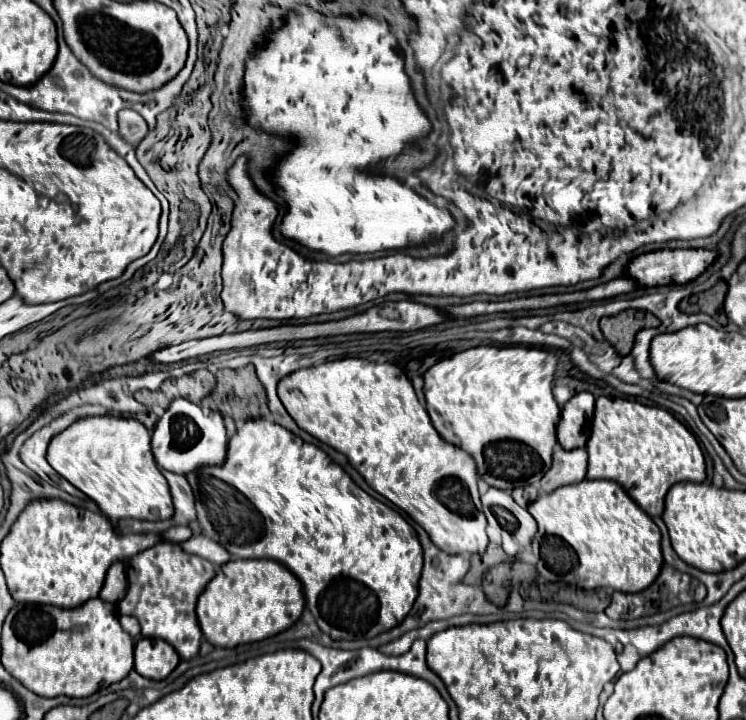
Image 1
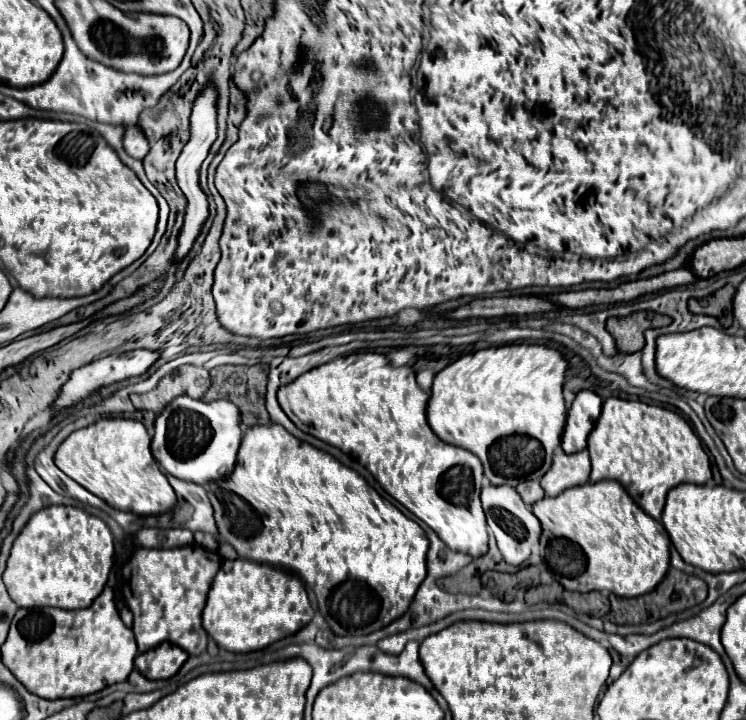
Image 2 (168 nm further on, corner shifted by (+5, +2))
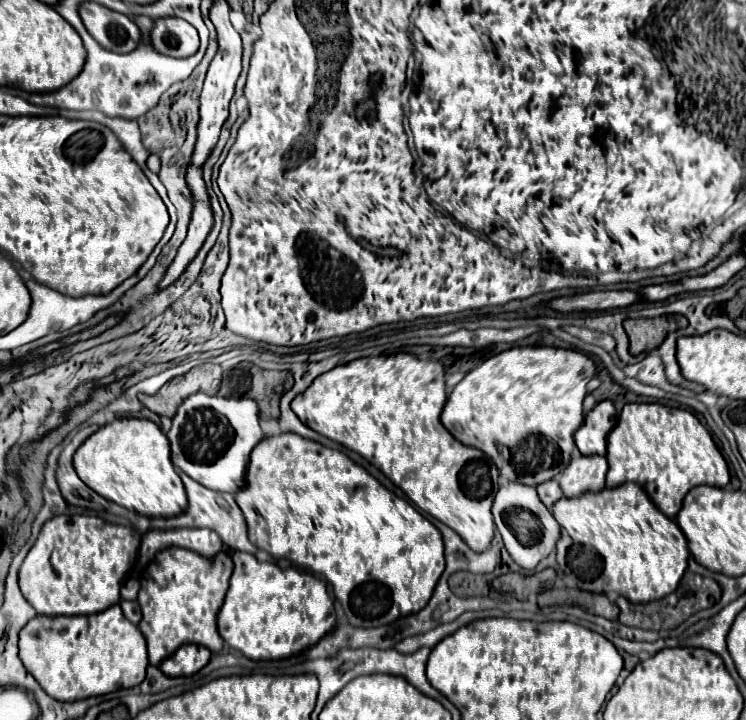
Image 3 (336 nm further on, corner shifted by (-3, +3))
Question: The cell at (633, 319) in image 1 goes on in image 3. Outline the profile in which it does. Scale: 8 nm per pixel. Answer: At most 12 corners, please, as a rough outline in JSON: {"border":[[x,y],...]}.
{"border":[[668,317],[624,319],[630,353],[656,349],[674,329]]}

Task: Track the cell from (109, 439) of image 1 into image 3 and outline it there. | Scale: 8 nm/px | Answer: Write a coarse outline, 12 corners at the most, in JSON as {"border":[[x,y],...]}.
{"border":[[116,419],[74,455],[78,477],[146,517],[186,505],[166,435]]}

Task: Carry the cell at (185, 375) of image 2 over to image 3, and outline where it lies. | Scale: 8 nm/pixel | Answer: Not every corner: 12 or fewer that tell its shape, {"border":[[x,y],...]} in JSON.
{"border":[[196,365],[156,395],[138,399],[154,413],[174,417],[178,405],[202,391],[216,395],[222,367]]}

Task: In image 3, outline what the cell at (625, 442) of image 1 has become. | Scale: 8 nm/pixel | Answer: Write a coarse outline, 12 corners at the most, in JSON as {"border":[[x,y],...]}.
{"border":[[626,403],[606,487],[632,481],[676,517],[728,465],[684,409]]}

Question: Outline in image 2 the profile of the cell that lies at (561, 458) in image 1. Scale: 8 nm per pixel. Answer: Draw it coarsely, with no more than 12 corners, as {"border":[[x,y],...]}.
{"border":[[556,452],[552,468],[542,478],[546,496],[586,484],[588,452]]}

